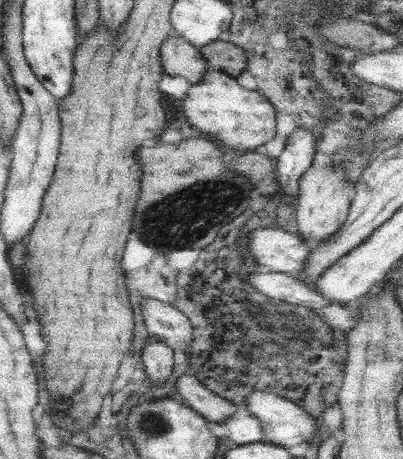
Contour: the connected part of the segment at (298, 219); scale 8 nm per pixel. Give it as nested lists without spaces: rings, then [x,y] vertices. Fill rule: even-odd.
[[[332,165],[331,171],[323,173],[323,169],[310,167],[299,177],[298,191],[294,200],[294,219],[296,233],[303,241],[303,245],[309,251],[316,248],[320,243],[324,243],[343,224],[348,211],[349,200],[345,197],[342,189],[342,182],[345,180],[344,172],[338,165]]]

